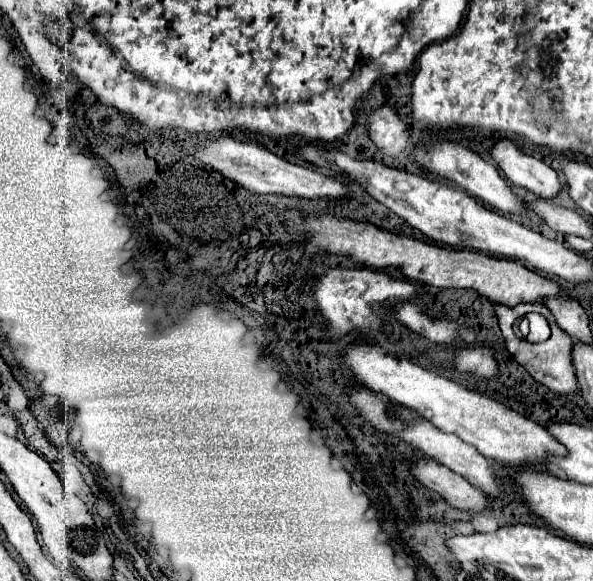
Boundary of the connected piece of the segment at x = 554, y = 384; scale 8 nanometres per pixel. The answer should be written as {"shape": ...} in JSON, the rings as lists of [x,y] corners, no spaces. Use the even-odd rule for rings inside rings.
{"shape":[[[495,303],[495,313],[497,313],[497,319],[499,319],[499,327],[503,331],[503,337],[505,337],[505,345],[507,345],[509,353],[515,357],[515,361],[519,365],[523,365],[539,383],[543,383],[551,391],[557,391],[557,393],[563,393],[563,395],[577,391],[577,379],[575,379],[575,371],[573,371],[573,363],[571,363],[571,345],[573,345],[573,341],[571,341],[571,337],[567,337],[567,333],[563,333],[563,329],[559,329],[559,325],[555,325],[555,317],[551,317],[551,311],[545,305],[523,303],[523,305],[507,307],[507,305]],[[529,311],[541,313],[549,321],[551,337],[545,343],[529,343],[529,341],[521,339],[513,333],[515,319],[527,315]]]}

